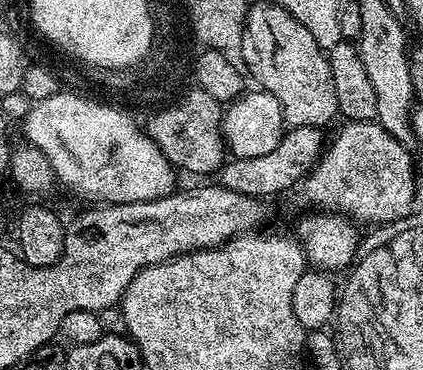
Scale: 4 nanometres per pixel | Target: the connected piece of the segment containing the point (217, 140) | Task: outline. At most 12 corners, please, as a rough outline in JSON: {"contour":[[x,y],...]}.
{"contour":[[192,87],[145,132],[176,170],[218,171],[224,106]]}

